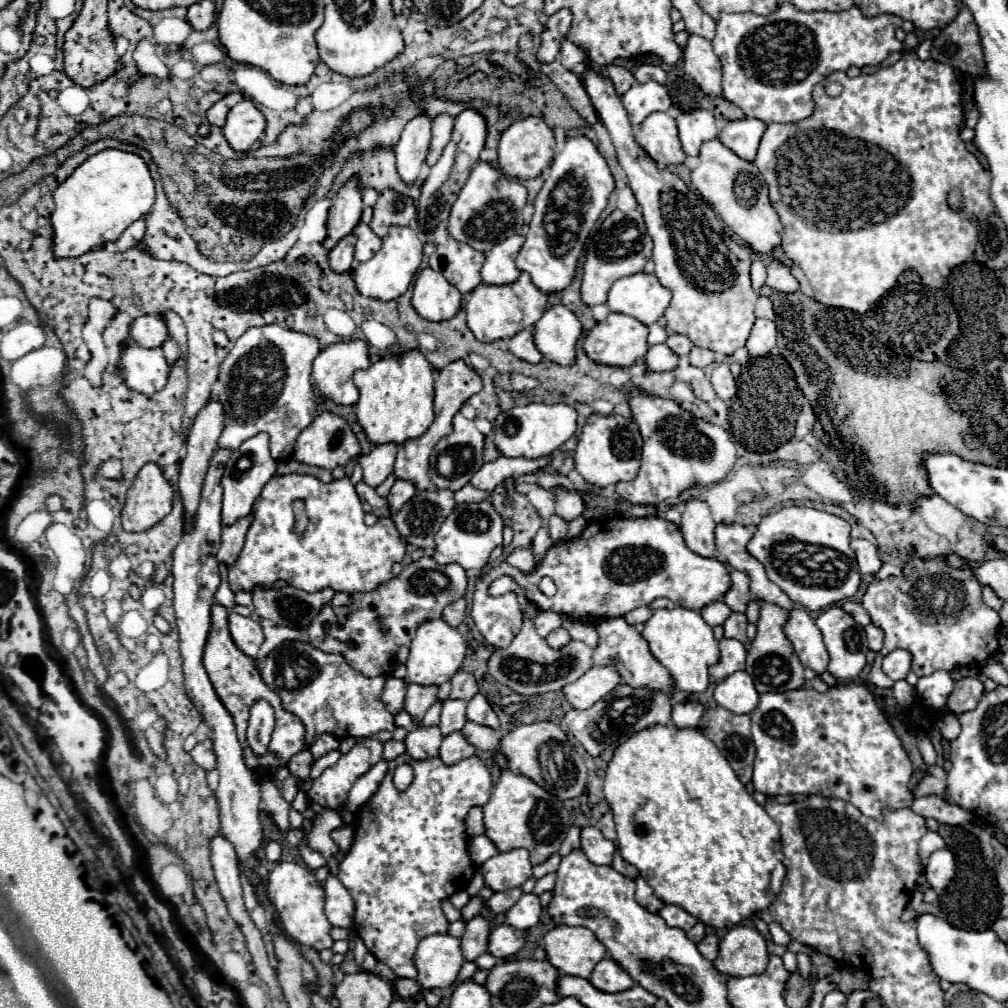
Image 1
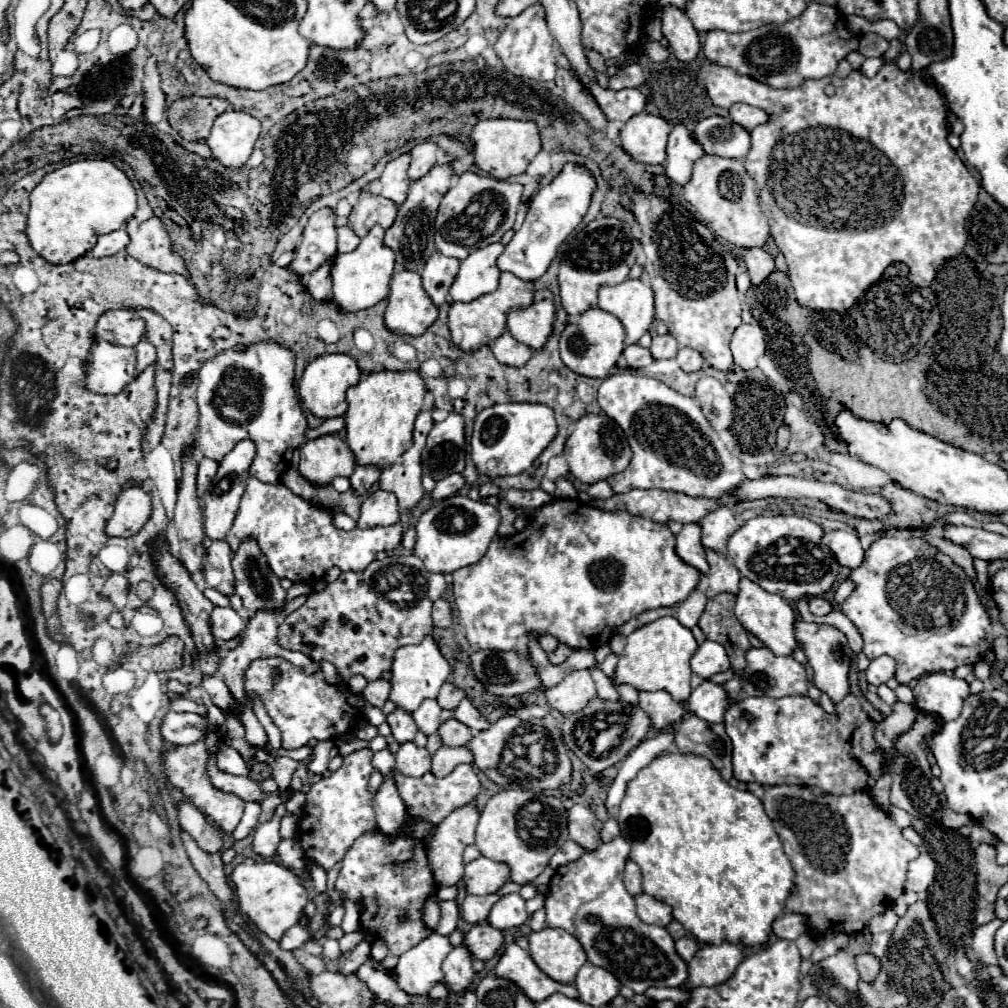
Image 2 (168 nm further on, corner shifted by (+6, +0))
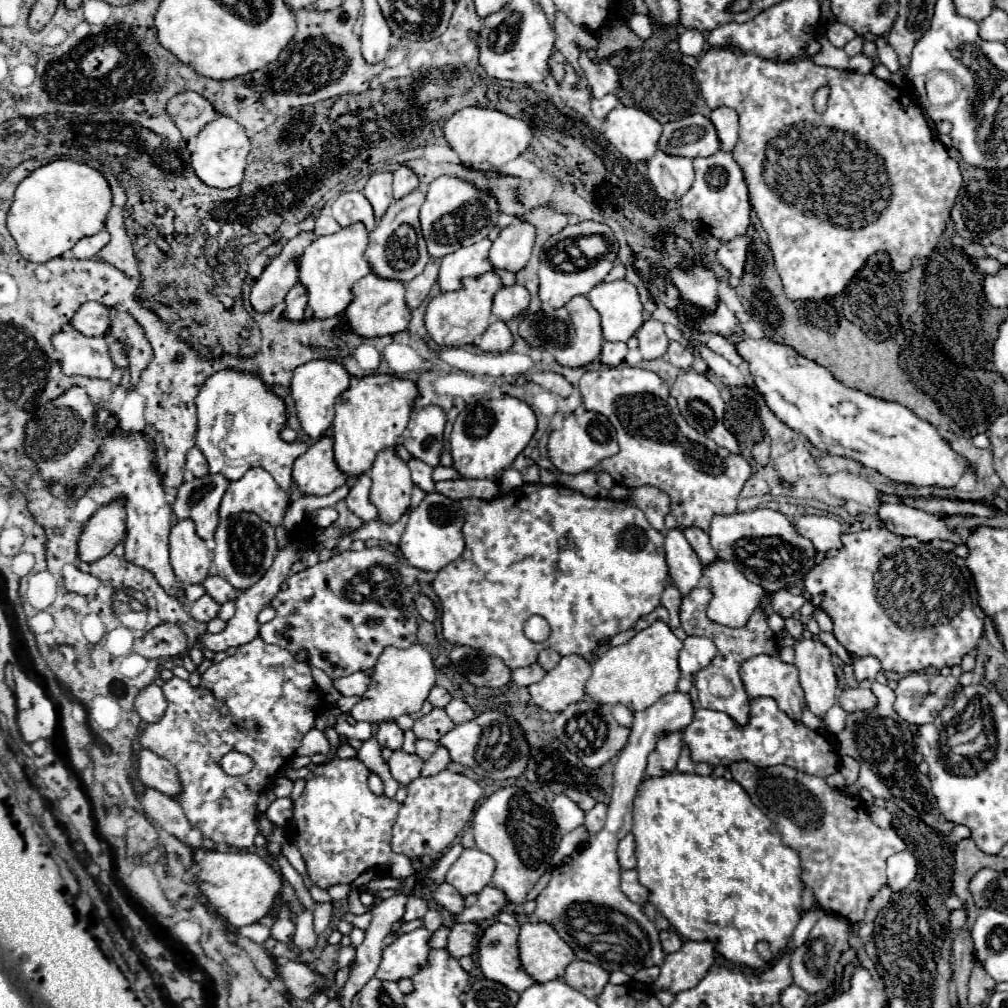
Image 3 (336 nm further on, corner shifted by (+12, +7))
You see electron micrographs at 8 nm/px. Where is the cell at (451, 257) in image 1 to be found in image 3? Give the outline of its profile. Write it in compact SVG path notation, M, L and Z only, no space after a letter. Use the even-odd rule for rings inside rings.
M427 263L423 273L419 273L417 277L413 277L407 283L407 293L405 293L405 301L409 303L411 309L417 309L429 295L433 283L437 281L437 271L439 271L439 263Z

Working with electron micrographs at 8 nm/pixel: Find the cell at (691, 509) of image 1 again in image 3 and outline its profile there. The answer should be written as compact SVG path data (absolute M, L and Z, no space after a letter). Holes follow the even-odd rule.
M669 529L665 535L665 557L669 565L669 577L673 585L683 593L691 593L691 589L697 587L701 575L703 575L703 565L697 557L697 553L691 549L689 541L683 537L681 529Z

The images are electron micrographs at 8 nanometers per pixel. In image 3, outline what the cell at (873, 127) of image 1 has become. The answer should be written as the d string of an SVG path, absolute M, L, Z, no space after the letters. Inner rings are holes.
M711 49L705 55L701 55L699 65L695 69L695 79L701 87L705 103L711 109L727 105L739 113L739 125L741 125L739 141L737 141L735 149L731 151L731 155L745 175L745 181L747 181L749 193L751 193L751 205L753 205L763 229L769 235L769 247L773 251L775 265L781 275L785 295L789 299L811 301L811 299L825 299L825 297L839 295L847 287L847 283L855 277L855 273L859 273L863 269L865 261L877 251L887 251L893 259L893 269L899 273L909 271L913 267L915 257L931 255L931 251L935 249L939 237L943 235L943 231L947 227L947 221L951 219L951 209L961 191L963 177L959 171L959 163L949 157L945 145L937 139L927 117L923 117L923 109L919 109L919 103L913 97L909 97L907 93L897 89L893 83L877 79L873 73L861 75L855 71L839 71L839 69L831 69L831 67L821 67L821 65L813 63L811 59L799 59L793 63L773 63L773 61L761 59L753 53L743 53L737 49ZM821 85L831 87L831 97L827 101L825 113L817 113L813 107L813 93Z

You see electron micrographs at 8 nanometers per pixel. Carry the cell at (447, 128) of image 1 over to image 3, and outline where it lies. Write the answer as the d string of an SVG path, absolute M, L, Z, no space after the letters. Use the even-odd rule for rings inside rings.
M401 165L401 167L397 167L393 171L393 193L395 193L395 199L401 199L403 195L411 193L413 189L417 189L417 185L419 185L419 179L413 173L411 167Z

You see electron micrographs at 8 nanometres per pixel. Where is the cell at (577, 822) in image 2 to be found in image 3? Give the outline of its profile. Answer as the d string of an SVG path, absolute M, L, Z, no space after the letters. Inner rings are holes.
M563 793L553 799L551 809L553 809L553 815L555 815L559 829L565 831L565 833L573 831L575 827L583 825L583 821L585 821L585 811Z

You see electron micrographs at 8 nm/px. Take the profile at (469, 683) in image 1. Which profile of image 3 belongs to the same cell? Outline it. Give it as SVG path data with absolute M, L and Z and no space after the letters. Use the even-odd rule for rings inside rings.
M433 687L431 693L429 693L429 697L427 697L427 701L429 701L433 707L445 707L451 699L453 699L453 697L451 697L449 691L443 689L443 687Z

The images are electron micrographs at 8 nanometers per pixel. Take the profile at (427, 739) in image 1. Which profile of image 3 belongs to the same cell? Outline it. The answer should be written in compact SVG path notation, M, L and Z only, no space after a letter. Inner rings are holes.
M395 749L391 759L389 759L389 769L391 775L397 783L401 783L403 787L409 785L413 779L419 777L419 771L423 767L423 759L419 755L411 755L405 753L403 749Z

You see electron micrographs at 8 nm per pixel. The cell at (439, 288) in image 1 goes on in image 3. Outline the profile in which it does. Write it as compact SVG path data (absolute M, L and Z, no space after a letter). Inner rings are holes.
M369 273L353 287L353 301L345 309L347 323L351 331L355 331L361 337L379 337L379 335L393 335L399 331L405 331L411 321L411 309L407 309L405 301L405 283L379 277L375 273Z

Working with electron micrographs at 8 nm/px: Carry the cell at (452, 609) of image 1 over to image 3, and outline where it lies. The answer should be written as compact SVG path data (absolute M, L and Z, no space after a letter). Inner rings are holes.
M417 595L415 607L417 607L419 615L421 615L425 621L435 621L435 619L437 619L437 609L435 609L433 601L431 601L427 595Z

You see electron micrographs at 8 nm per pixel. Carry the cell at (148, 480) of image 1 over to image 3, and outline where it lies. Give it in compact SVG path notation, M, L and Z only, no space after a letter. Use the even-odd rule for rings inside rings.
M111 501L111 505L99 507L99 511L87 521L79 539L79 555L83 561L93 563L111 553L111 549L123 541L127 531L127 513L123 501Z

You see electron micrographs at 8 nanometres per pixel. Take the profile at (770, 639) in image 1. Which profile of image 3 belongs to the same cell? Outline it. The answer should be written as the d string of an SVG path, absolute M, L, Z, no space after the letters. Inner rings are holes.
M757 655L741 665L741 679L747 695L769 695L779 701L779 709L793 719L801 719L803 687L799 685L799 671L793 663L781 661L779 655Z

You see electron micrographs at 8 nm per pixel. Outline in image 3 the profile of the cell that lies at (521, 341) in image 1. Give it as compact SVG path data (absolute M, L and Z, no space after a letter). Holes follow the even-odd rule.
M497 321L487 327L487 331L481 335L481 341L477 343L479 349L489 353L505 353L513 347L515 337L509 331L509 327L503 321Z

